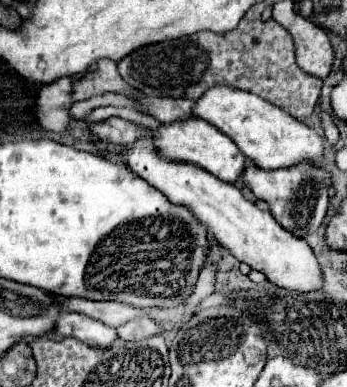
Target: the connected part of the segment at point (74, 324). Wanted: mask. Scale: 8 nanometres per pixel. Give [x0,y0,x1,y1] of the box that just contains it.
[54,311,118,347]

